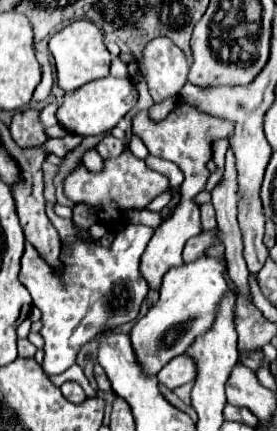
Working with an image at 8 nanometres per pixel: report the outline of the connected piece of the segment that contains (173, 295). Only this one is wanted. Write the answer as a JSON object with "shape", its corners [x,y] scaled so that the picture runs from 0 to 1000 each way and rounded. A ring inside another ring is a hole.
{"shape":[[[726,596],[697,610],[668,610],[661,619],[610,624],[596,633],[574,698],[538,717],[523,735],[509,735],[480,754],[466,773],[495,842],[509,847],[523,875],[560,875],[596,842],[653,824],[718,773],[740,773],[762,759],[776,708],[819,675],[805,629],[812,615],[798,606],[769,596]]]}

